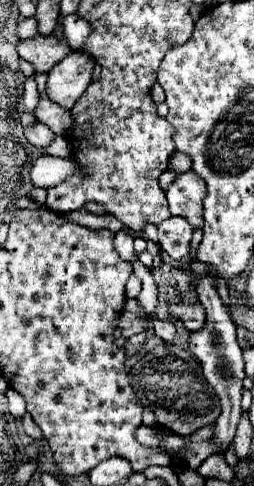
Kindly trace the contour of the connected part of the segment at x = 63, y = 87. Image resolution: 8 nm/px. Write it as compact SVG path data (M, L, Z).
M71 52L49 70L47 96L51 102L71 110L79 96L87 90L93 74L93 60L83 52Z

